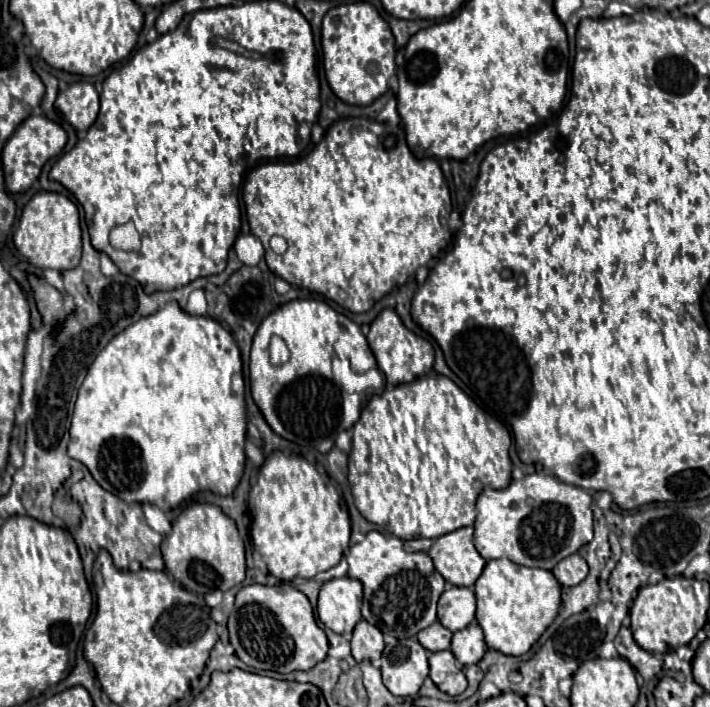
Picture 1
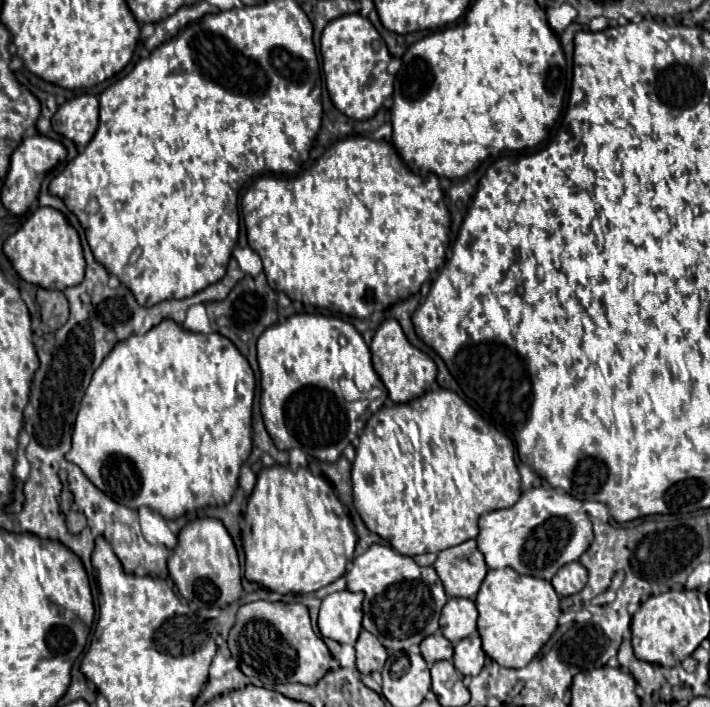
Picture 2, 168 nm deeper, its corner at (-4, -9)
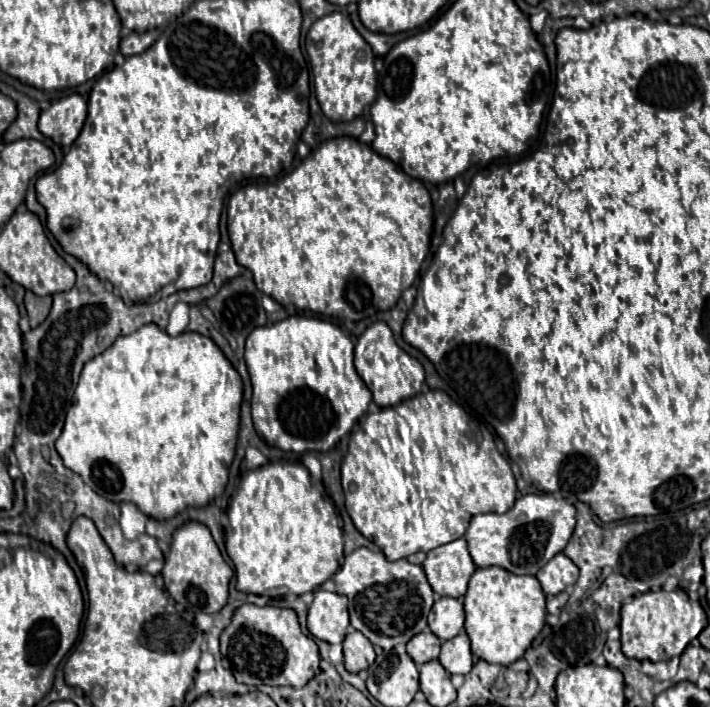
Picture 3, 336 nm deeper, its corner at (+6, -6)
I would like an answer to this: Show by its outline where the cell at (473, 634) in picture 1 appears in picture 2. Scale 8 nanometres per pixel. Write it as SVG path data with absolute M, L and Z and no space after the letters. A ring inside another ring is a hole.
M474 632L468 638L456 642L452 662L454 662L454 666L460 674L476 676L482 670L484 660L486 660L486 654L482 650L482 640L480 640L478 632Z

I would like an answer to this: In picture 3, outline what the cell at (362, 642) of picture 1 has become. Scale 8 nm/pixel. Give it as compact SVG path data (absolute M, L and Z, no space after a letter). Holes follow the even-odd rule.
M350 631L344 639L344 665L350 673L358 673L360 669L368 669L374 663L374 647L372 643L360 633Z

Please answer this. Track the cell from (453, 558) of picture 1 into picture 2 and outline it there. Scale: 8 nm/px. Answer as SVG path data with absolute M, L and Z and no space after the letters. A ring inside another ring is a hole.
M476 539L466 540L458 546L438 552L434 568L449 598L474 598L488 572Z

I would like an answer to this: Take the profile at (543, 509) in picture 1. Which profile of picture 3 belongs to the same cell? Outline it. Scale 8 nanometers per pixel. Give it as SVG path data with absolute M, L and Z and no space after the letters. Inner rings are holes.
M532 493L518 497L514 507L502 515L482 513L472 517L464 539L478 567L502 567L516 575L536 575L554 555L562 553L576 525L574 505L560 501L548 493Z

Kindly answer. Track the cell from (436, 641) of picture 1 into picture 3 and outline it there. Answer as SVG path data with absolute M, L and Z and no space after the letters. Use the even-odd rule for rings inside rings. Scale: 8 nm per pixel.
M426 629L426 631L418 633L418 635L414 635L414 639L408 641L406 649L408 649L408 655L412 657L412 661L420 667L420 665L424 665L424 663L438 657L440 645L442 645L442 641L432 631Z

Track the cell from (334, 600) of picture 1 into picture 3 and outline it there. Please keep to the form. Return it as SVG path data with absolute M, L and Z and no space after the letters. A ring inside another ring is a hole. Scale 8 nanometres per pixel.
M324 589L314 591L314 601L308 608L307 628L312 637L326 643L342 643L348 629L348 599Z

